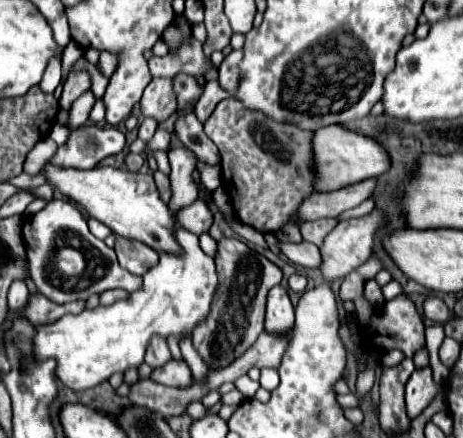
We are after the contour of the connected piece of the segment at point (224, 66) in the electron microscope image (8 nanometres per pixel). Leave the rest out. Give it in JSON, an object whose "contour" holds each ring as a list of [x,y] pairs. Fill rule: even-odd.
{"contour":[[[233,51],[229,53],[223,63],[219,65],[219,83],[221,87],[225,87],[225,91],[235,91],[237,83],[239,83],[239,63],[243,59],[243,51]]]}

